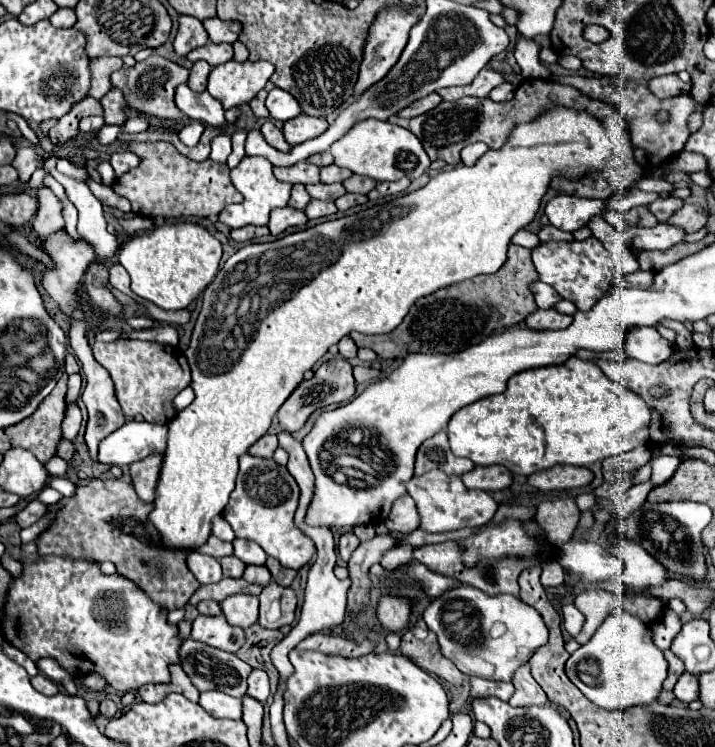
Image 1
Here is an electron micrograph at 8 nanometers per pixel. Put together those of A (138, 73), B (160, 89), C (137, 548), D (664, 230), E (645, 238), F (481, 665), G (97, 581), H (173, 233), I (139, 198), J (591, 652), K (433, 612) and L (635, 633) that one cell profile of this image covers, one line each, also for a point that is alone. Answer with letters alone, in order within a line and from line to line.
A B
C
D E
F K
G
H
I
J L

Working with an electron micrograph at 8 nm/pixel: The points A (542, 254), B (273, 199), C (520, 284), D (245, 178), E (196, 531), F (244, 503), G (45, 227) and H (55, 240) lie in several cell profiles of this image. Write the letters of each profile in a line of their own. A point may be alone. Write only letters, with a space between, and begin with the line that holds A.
A
B D
C
E
F
G
H

